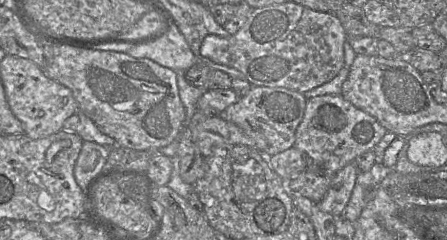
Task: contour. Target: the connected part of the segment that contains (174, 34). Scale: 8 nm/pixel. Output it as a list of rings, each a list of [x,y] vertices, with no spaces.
[[[173,21],[168,31],[154,41],[142,44],[98,44],[92,49],[122,52],[135,58],[148,58],[176,72],[186,72],[198,62],[185,37]]]

